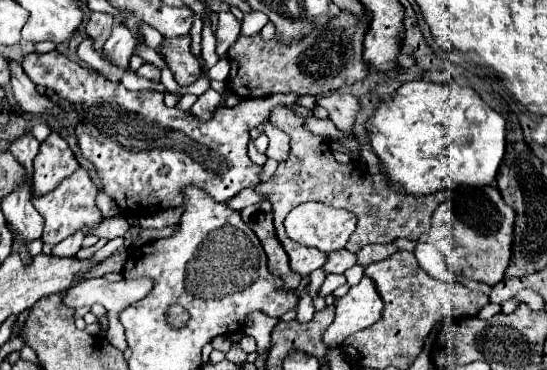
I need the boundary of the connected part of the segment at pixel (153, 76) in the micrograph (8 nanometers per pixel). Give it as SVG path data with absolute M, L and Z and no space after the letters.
M144 63L138 71L136 71L140 77L146 77L146 79L150 79L150 81L160 81L160 69L158 67L154 67L152 63Z

